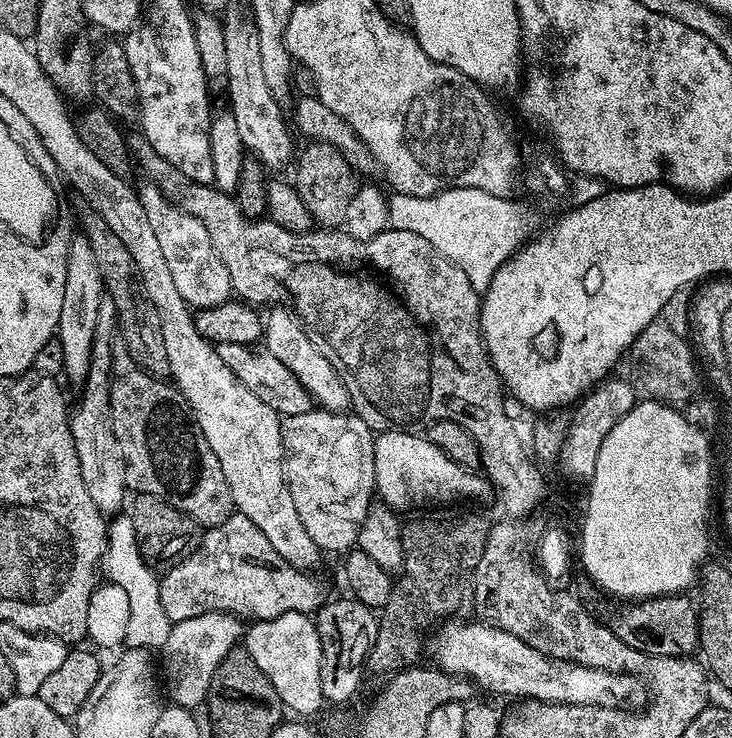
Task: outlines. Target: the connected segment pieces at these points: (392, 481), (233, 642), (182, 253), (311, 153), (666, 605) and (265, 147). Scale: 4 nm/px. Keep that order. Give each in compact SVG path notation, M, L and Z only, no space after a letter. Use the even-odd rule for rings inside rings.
M404 428L386 430L375 440L375 484L379 499L393 511L412 512L439 504L466 502L462 500L482 500L491 492L493 495L493 485L485 475L454 462L425 435L410 434Z
M207 612L173 623L170 638L166 638L159 653L160 658L158 656L163 683L165 685L168 683L166 696L173 705L196 710L199 704L201 707L207 701L208 688L222 658L226 658L228 651L241 643L240 624L242 624L241 617L233 616L230 612Z
M146 182L137 189L139 201L161 244L169 271L177 284L178 294L190 308L199 310L222 305L233 295L230 274L220 255L212 245L208 230L199 219L184 213L171 203L153 182Z
M312 142L304 147L306 147L304 152L296 160L296 164L298 162L296 176L292 178L295 190L300 200L306 204L308 212L321 227L339 227L345 223L347 212L362 189L361 182L357 180L359 177L344 155L328 144Z
M684 594L675 596L651 596L648 600L637 600L620 606L617 612L612 612L606 619L607 627L626 646L651 656L692 656L697 651L700 642L700 613L697 605L688 601Z
M225 27L227 78L225 80L226 93L230 104L229 111L234 114L239 138L245 149L257 157L261 163L271 171L284 167L293 159L294 148L290 134L282 116L283 108L276 100L263 76L262 54L258 47L258 38L253 27L231 28ZM274 169L274 170L273 170Z

